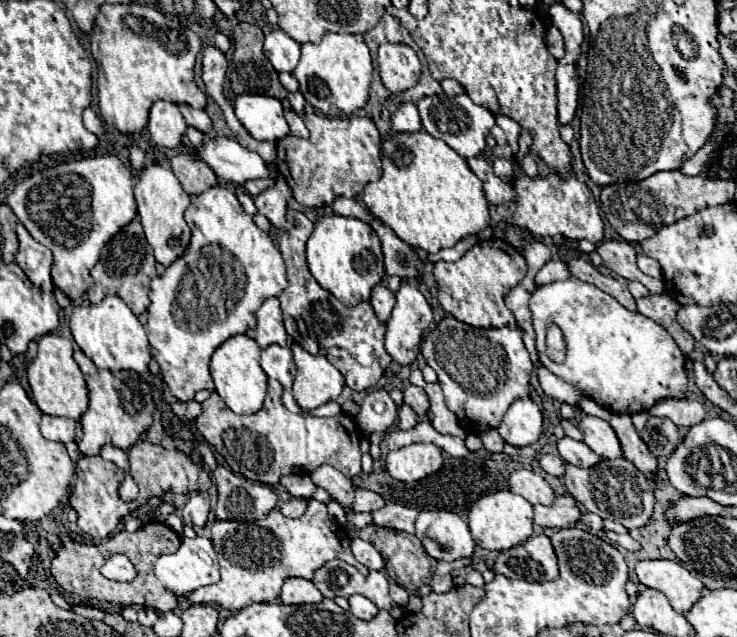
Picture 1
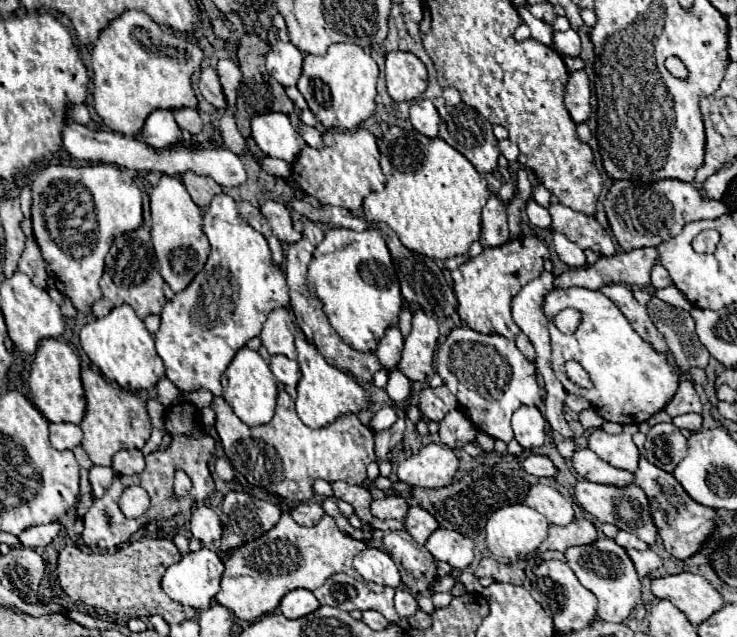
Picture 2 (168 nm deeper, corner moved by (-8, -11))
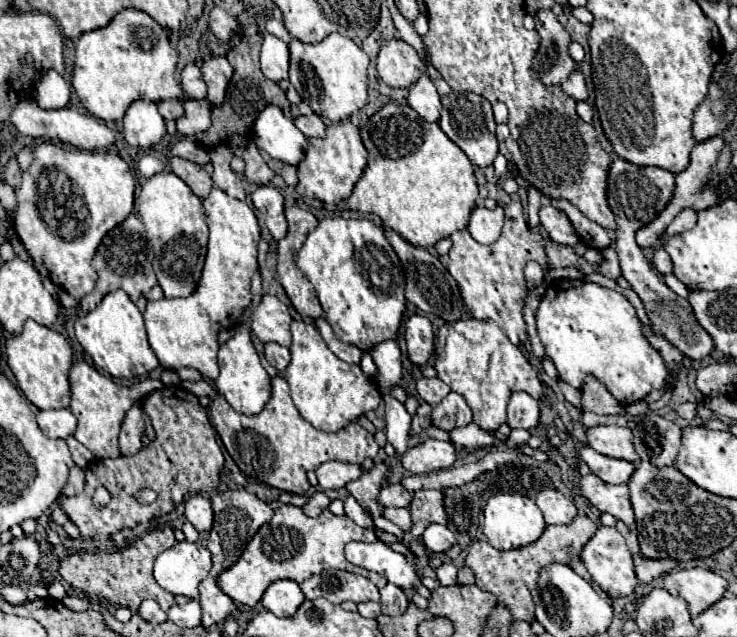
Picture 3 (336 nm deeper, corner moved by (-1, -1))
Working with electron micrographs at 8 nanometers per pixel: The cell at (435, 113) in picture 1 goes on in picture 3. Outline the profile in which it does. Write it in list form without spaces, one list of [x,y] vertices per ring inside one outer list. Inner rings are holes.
[[[452,91],[450,95],[442,97],[442,117],[440,117],[440,127],[442,131],[468,155],[468,159],[478,165],[478,167],[488,167],[492,165],[494,157],[498,155],[498,139],[496,139],[496,123],[492,117],[492,105],[488,99],[476,93],[456,93]],[[480,107],[482,107],[482,131],[480,131]]]

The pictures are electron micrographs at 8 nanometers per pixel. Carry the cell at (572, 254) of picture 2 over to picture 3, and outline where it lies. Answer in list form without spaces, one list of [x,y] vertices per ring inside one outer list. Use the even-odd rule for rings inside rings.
[[[530,187],[530,191],[528,191],[528,225],[532,229],[540,227],[540,221],[538,221],[540,205],[542,205],[542,193],[536,187]]]

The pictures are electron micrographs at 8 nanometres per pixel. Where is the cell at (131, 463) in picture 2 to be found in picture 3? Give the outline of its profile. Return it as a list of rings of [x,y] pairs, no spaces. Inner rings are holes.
[[[132,405],[126,413],[120,429],[120,451],[122,455],[136,455],[142,449],[142,433],[144,433],[144,419],[140,405]]]

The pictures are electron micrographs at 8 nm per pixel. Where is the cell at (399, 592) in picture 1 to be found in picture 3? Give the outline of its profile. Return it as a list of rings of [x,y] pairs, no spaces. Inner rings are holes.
[[[388,583],[384,589],[380,589],[380,605],[384,615],[402,615],[408,607],[408,599],[400,587]]]

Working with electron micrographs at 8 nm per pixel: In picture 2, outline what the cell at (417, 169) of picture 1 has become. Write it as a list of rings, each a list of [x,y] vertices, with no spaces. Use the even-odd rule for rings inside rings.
[[[389,127],[389,131],[379,139],[379,151],[381,169],[387,177],[387,183],[381,193],[371,193],[369,197],[365,197],[365,219],[375,223],[387,223],[399,235],[401,243],[419,255],[427,255],[431,259],[449,259],[465,255],[471,243],[479,241],[481,209],[489,199],[489,187],[485,177],[477,173],[477,169],[443,139],[429,139],[415,129],[405,131],[401,127]]]

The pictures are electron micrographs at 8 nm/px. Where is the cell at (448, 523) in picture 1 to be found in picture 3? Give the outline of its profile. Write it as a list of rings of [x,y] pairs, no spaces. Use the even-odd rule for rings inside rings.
[[[430,525],[424,531],[422,539],[424,539],[424,545],[432,553],[446,553],[446,551],[450,551],[456,545],[454,533],[448,527],[444,527],[444,525]]]

